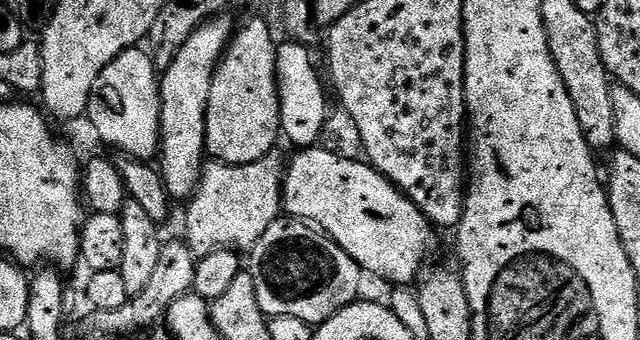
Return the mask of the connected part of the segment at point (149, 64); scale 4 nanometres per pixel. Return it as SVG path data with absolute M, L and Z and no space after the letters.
M139 46L124 51L94 81L94 89L88 98L88 110L86 119L92 122L96 135L108 147L117 147L121 156L129 159L142 159L152 161L157 158L160 149L160 82L158 80L158 69L154 64L151 54L148 55Z

